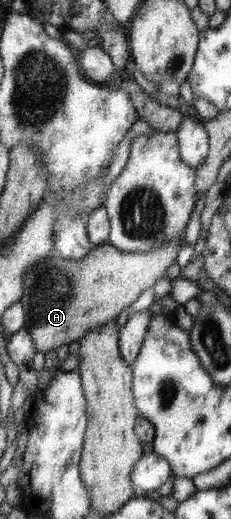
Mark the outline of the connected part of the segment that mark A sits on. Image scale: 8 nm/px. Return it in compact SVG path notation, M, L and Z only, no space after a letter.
M182 234L182 239L178 237L174 239L173 242L170 243L162 243L160 247L153 248L150 251L144 252L126 252L122 251L119 248L116 248L114 245L108 242L107 244L100 245L94 247L90 250L89 254L86 255L82 260L68 260L66 257L61 257L56 253L51 253L46 260L42 260L42 264L38 264L36 268L32 268L29 274L25 276L24 284L23 284L23 295L20 298L20 302L23 304L23 309L25 310L26 322L23 326L26 329L32 340L34 341L34 346L37 352L47 353L50 350L57 350L62 346L62 344L69 345L74 341L81 340L81 338L90 330L104 326L108 324L108 322L114 320L124 308L128 309L128 306L131 306L132 302L142 294L142 292L146 292L150 286L154 286L160 278L164 278L166 276L166 272L168 272L168 268L176 262L176 254L178 254L178 250L184 242L184 234Z

